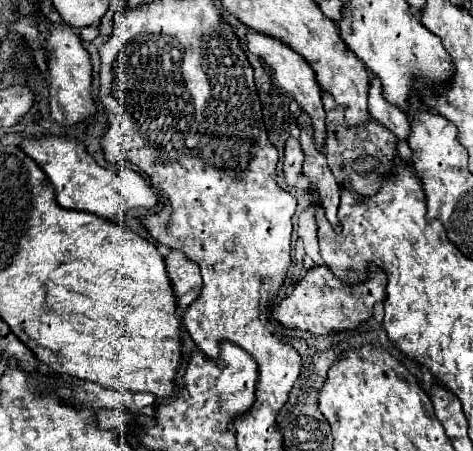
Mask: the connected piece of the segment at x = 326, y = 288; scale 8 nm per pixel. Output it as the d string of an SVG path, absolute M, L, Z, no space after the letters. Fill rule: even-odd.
M314 266L304 280L296 282L290 294L274 308L274 318L286 326L304 330L312 336L328 336L334 332L348 332L372 318L372 310L386 298L386 276L380 268L368 270L368 280L358 286L346 286L336 280L328 266Z

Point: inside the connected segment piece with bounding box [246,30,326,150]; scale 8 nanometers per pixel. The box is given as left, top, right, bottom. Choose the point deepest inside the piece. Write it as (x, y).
(291, 73)

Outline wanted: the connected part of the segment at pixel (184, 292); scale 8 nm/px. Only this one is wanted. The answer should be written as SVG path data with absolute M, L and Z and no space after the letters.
M174 250L166 256L164 262L166 262L168 276L176 294L178 312L184 312L192 304L192 300L198 298L200 294L200 288L202 288L200 270L182 252L174 252Z

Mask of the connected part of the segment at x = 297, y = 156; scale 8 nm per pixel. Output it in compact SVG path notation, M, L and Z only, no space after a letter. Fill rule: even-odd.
M288 138L286 142L286 148L284 148L284 160L282 160L282 176L284 176L284 182L288 184L288 188L292 188L302 172L302 150L300 150L300 144L296 138Z

